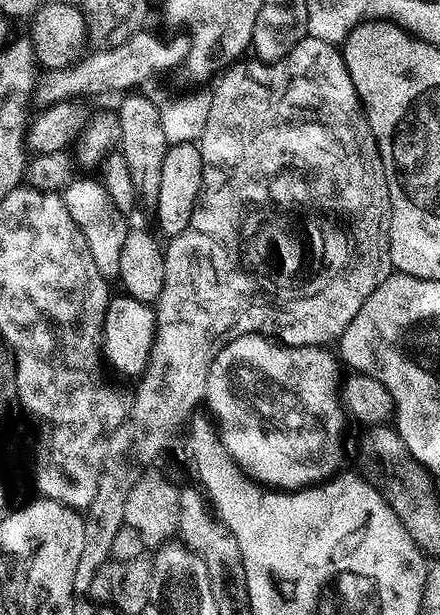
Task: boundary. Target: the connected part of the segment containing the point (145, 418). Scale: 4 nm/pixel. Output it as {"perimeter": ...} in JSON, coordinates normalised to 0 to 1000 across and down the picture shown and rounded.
{"perimeter":[[[693,57],[682,68],[670,73],[664,81],[648,89],[641,96],[632,96],[630,99],[614,99],[614,101],[598,101],[589,96],[570,96],[573,99],[564,99],[566,96],[545,96],[534,102],[516,107],[498,120],[500,133],[491,138],[491,146],[480,146],[477,151],[477,180],[468,187],[468,207],[459,213],[459,220],[455,221],[455,228],[450,231],[455,237],[455,250],[459,252],[459,304],[455,306],[455,332],[441,337],[441,350],[432,350],[432,363],[423,369],[423,376],[414,376],[414,382],[405,382],[402,385],[389,387],[380,393],[377,403],[370,407],[373,424],[375,424],[375,459],[368,460],[368,473],[364,476],[364,483],[350,491],[350,501],[355,504],[355,548],[345,553],[345,569],[341,571],[341,584],[336,585],[336,597],[327,603],[325,610],[316,615],[314,624],[318,628],[309,633],[309,646],[307,639],[305,644],[298,647],[295,660],[289,668],[286,676],[282,676],[280,688],[264,694],[255,702],[245,706],[239,712],[236,719],[236,733],[234,733],[234,764],[225,769],[223,779],[223,797],[220,803],[214,805],[214,816],[200,823],[195,829],[198,841],[191,846],[191,857],[189,857],[189,883],[186,883],[186,898],[180,902],[177,909],[177,922],[170,925],[170,935],[159,941],[159,951],[166,958],[166,963],[184,964],[184,967],[198,966],[198,961],[205,954],[205,948],[211,946],[214,935],[220,933],[223,922],[232,920],[252,907],[252,898],[257,889],[259,873],[266,870],[266,863],[273,862],[275,855],[284,852],[284,841],[289,836],[286,828],[286,816],[291,813],[291,800],[293,793],[284,789],[284,785],[295,779],[302,777],[314,767],[332,763],[332,754],[325,753],[318,743],[314,743],[309,722],[314,714],[318,714],[318,707],[323,707],[323,701],[327,701],[327,691],[341,685],[359,685],[364,688],[364,694],[368,694],[368,688],[386,688],[386,685],[395,685],[395,678],[405,681],[405,668],[400,668],[400,675],[391,675],[386,672],[386,665],[427,665],[418,672],[418,678],[430,683],[439,673],[448,670],[450,655],[464,652],[464,637],[468,636],[468,623],[473,621],[473,600],[486,590],[486,584],[495,577],[495,571],[505,571],[511,567],[523,556],[532,551],[541,551],[550,545],[559,545],[561,541],[586,541],[593,545],[607,545],[620,551],[639,551],[648,559],[655,561],[725,561],[730,564],[745,564],[752,563],[757,558],[770,556],[773,546],[786,538],[786,532],[795,532],[795,519],[805,519],[805,512],[814,512],[814,506],[818,504],[818,494],[839,483],[841,478],[852,473],[866,460],[870,460],[884,447],[895,442],[891,434],[891,423],[882,415],[882,393],[875,385],[875,372],[877,372],[877,361],[882,358],[884,350],[884,337],[882,337],[882,306],[877,304],[877,285],[873,283],[873,273],[868,272],[868,259],[864,257],[864,247],[859,246],[859,239],[855,237],[855,228],[845,224],[845,215],[836,211],[836,197],[827,190],[827,172],[818,169],[818,158],[809,151],[809,143],[805,141],[805,135],[795,128],[795,122],[791,120],[791,111],[786,109],[786,102],[782,101],[782,88],[775,85],[770,78],[761,72],[750,68],[734,68],[732,63],[718,63],[702,57]]]}

